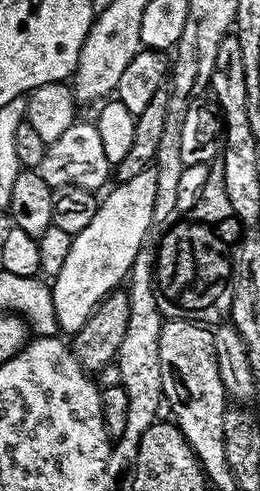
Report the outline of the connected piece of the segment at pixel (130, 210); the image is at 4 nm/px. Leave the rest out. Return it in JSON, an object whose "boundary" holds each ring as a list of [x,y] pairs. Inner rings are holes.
{"boundary":[[[156,170],[135,173],[131,181],[117,183],[114,191],[97,205],[97,212],[91,225],[73,236],[71,253],[63,261],[63,269],[52,280],[51,290],[55,317],[62,332],[76,333],[87,325],[87,319],[112,291],[126,282],[135,253],[149,235],[149,226],[155,209]]]}

